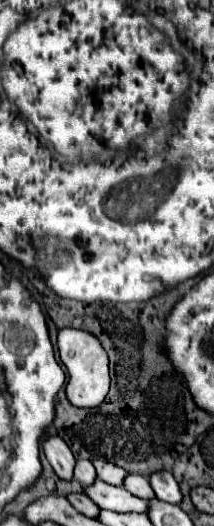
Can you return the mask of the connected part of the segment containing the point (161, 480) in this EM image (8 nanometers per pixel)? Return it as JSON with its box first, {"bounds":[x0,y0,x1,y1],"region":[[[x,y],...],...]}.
{"bounds":[148,472,182,504],"region":[[[156,472],[148,480],[150,480],[158,500],[168,502],[168,504],[180,504],[182,502],[182,492],[180,492],[180,486],[174,480],[172,472]]]}

